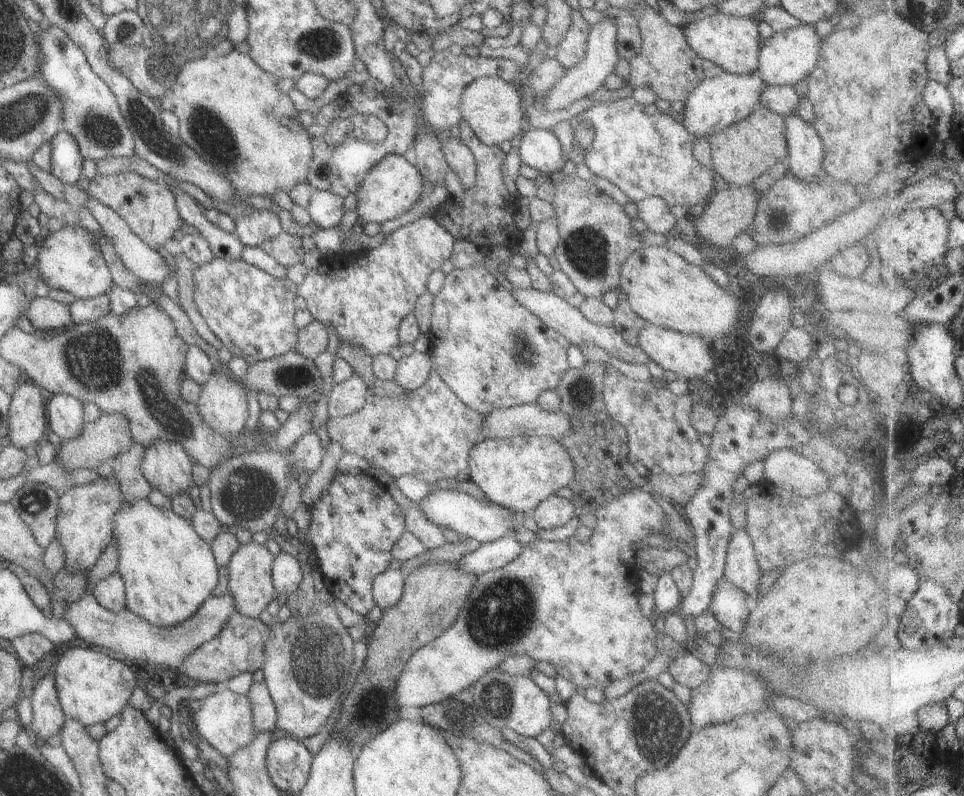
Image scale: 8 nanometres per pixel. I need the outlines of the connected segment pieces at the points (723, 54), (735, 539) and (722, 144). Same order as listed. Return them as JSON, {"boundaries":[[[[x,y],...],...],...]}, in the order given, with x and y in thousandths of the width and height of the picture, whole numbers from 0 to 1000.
{"boundaries":[[[[742,15],[727,25],[720,25],[707,33],[706,38],[713,58],[725,70],[725,74],[735,75],[744,80],[751,90],[759,93],[777,93],[784,88],[787,58],[786,28],[775,20],[758,20]]],[[[763,666],[753,687],[749,726],[771,744],[780,759],[787,751],[785,739],[789,722],[773,666]]],[[[784,133],[770,151],[738,168],[732,176],[738,186],[738,210],[756,234],[770,234],[786,224],[806,201],[815,197],[812,146]]]]}

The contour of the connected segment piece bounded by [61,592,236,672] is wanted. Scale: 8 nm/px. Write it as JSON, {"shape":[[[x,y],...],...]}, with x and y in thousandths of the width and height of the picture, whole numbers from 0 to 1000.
{"shape":[[[89,744],[84,746],[80,754],[70,756],[63,778],[74,786],[76,796],[79,799],[79,807],[85,808],[87,812],[91,809],[105,812],[113,819],[128,824],[130,829],[134,829],[139,835],[173,837],[177,844],[180,844],[186,840],[190,827],[196,824],[207,809],[221,802],[231,789],[231,784],[238,779],[238,774],[244,769],[242,749],[238,744],[227,746],[227,749],[217,747],[209,761],[188,784],[177,786],[177,789],[163,789],[163,786],[152,784],[132,765],[118,770],[107,764],[101,759],[93,745]]]}

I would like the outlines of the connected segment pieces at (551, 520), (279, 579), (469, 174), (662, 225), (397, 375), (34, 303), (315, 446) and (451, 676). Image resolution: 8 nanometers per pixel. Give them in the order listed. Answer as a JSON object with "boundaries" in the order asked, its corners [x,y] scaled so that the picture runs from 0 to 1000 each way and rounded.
{"boundaries":[[[[573,622],[561,628],[548,647],[555,655],[558,665],[575,665],[592,653],[595,637],[590,628]]],[[[293,693],[287,696],[284,698],[279,719],[281,736],[287,749],[290,746],[300,749],[309,742],[308,736],[313,721],[307,700]]],[[[472,165],[464,166],[467,173],[456,172],[456,183],[462,206],[475,224],[479,239],[484,239],[493,229],[494,207],[489,191],[478,181]]],[[[670,247],[659,254],[659,276],[669,281],[671,290],[686,295],[701,290],[701,278],[686,249]]],[[[428,441],[424,446],[418,446],[411,454],[406,479],[410,480],[414,487],[430,490],[441,480],[447,464],[443,443]]],[[[35,373],[29,379],[25,394],[38,415],[59,416],[74,408],[71,383],[50,373]]],[[[321,540],[314,544],[302,560],[302,568],[289,570],[279,564],[279,568],[262,568],[253,565],[248,572],[235,573],[217,593],[215,613],[217,613],[217,631],[219,643],[229,661],[234,665],[238,660],[248,661],[265,670],[281,665],[289,636],[296,621],[296,611],[300,598],[309,595],[323,597],[333,583],[336,564],[331,549]]],[[[667,612],[657,613],[657,616],[652,616],[652,618],[634,626],[632,631],[623,633],[615,644],[619,652],[619,658],[617,663],[615,663],[613,675],[609,676],[607,681],[601,681],[594,675],[580,678],[580,681],[571,681],[561,677],[553,678],[553,681],[543,685],[543,691],[538,693],[538,698],[534,698],[533,704],[526,706],[526,709],[519,714],[504,717],[496,722],[493,734],[491,734],[491,739],[489,739],[489,744],[487,744],[487,749],[481,754],[480,763],[477,765],[470,784],[449,804],[446,804],[443,809],[439,809],[437,814],[433,814],[422,828],[418,842],[412,847],[410,859],[408,859],[408,884],[410,884],[410,889],[437,889],[447,883],[457,882],[457,879],[462,879],[466,877],[466,874],[471,874],[474,869],[485,866],[489,859],[492,859],[493,854],[496,854],[503,844],[516,840],[518,832],[520,832],[524,824],[547,827],[553,832],[567,832],[582,852],[590,854],[596,863],[601,862],[601,864],[606,866],[610,863],[628,866],[635,856],[659,847],[659,844],[663,844],[667,837],[670,837],[680,823],[680,794],[678,793],[677,776],[670,776],[667,774],[661,759],[662,749],[665,745],[661,740],[660,732],[666,711],[663,707],[663,696],[659,695],[657,691],[657,681],[665,680],[666,683],[669,683],[670,676],[688,661],[690,646]]]]}

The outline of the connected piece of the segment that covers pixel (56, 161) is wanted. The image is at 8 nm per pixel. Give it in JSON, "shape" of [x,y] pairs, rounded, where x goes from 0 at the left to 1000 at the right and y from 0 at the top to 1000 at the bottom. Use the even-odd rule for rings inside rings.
{"shape":[[[67,162],[62,163],[50,181],[53,182],[53,188],[49,216],[59,226],[63,226],[65,231],[78,231],[82,219],[85,217],[86,193],[82,193],[76,170],[70,168]]]}

